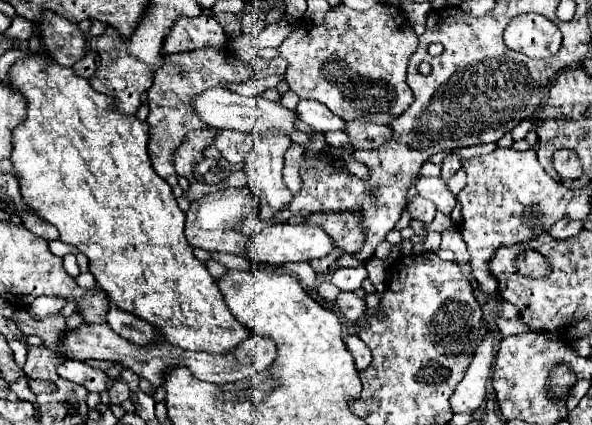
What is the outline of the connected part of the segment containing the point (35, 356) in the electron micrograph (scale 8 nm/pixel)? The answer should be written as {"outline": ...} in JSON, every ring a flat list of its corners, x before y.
{"outline":[[28,345,28,359,24,365,24,373,30,379,46,379,46,381,56,381,56,365,60,365,64,359,50,351,46,345]]}

